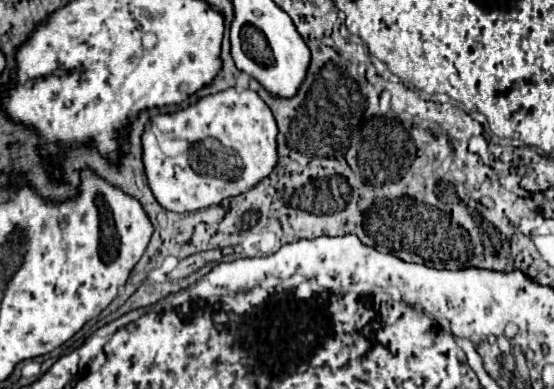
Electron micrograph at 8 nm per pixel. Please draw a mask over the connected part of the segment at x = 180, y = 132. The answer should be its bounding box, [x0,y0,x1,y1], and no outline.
[142,88,276,212]

